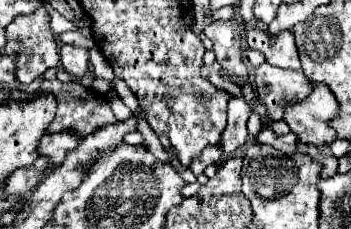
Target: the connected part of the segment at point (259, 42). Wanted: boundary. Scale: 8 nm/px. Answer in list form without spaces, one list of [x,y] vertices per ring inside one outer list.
[[[246,20],[242,22],[242,26],[244,26],[246,44],[262,52],[268,64],[278,68],[292,68],[292,70],[298,70],[302,66],[292,32],[280,32],[280,36],[272,36],[270,32],[256,30]]]

